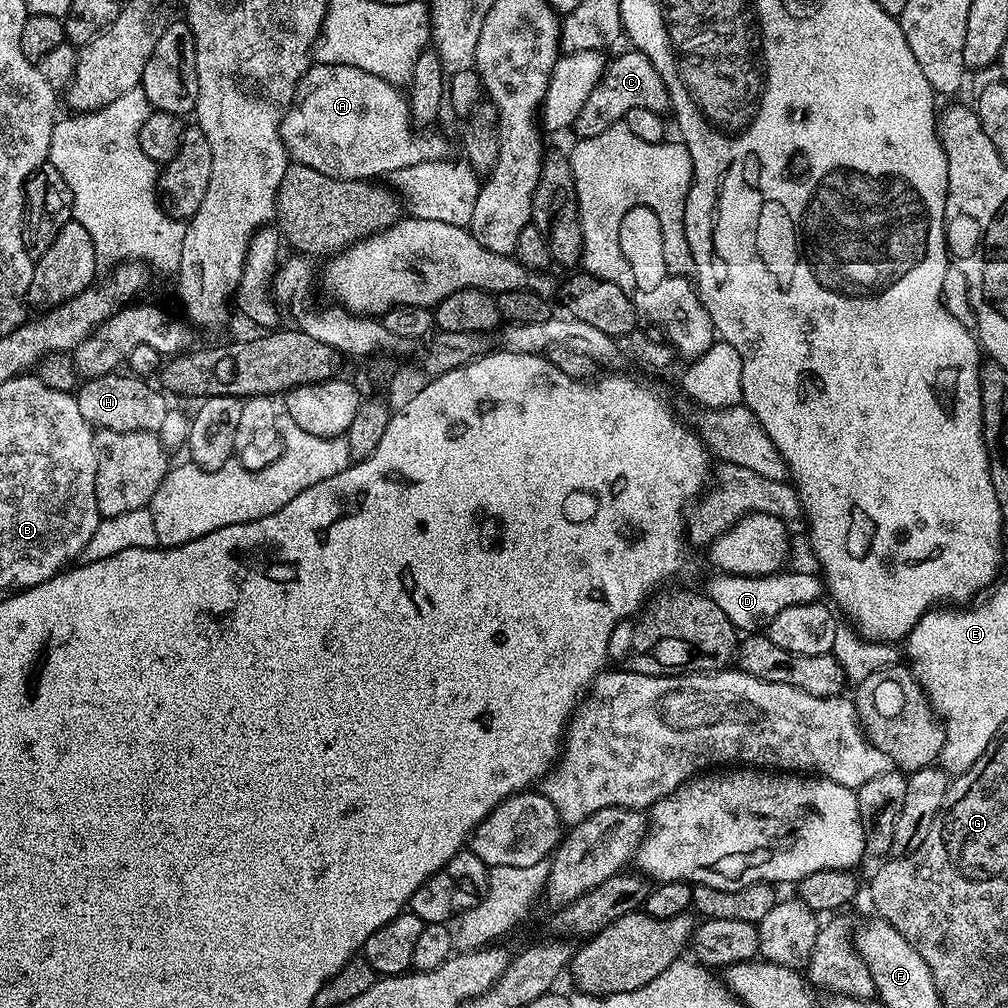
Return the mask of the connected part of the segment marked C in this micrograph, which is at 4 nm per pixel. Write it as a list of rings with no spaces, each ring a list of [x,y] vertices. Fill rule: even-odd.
[[[627,50],[616,61],[609,63],[604,69],[604,75],[597,82],[594,90],[590,92],[590,98],[586,98],[582,110],[578,110],[578,118],[574,125],[577,137],[597,136],[602,134],[611,124],[623,121],[624,115],[635,108],[645,108],[664,114],[669,111],[668,91],[650,62],[642,53],[635,50]]]

